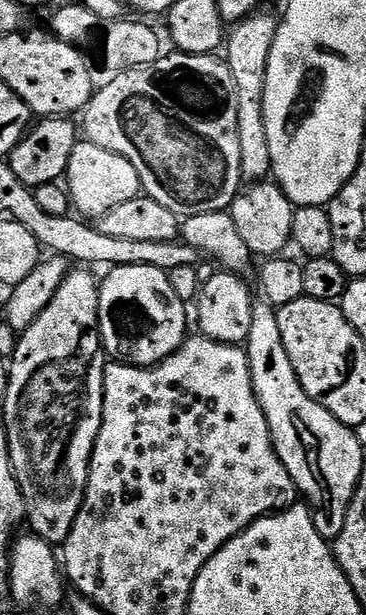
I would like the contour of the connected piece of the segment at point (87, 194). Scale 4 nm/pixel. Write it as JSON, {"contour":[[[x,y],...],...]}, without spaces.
{"contour":[[[87,142],[77,143],[70,154],[70,162],[66,173],[66,187],[70,197],[70,204],[76,208],[81,217],[99,218],[105,216],[114,206],[122,206],[122,202],[130,202],[135,196],[141,195],[138,170],[122,158],[122,154],[114,154],[97,144]]]}

